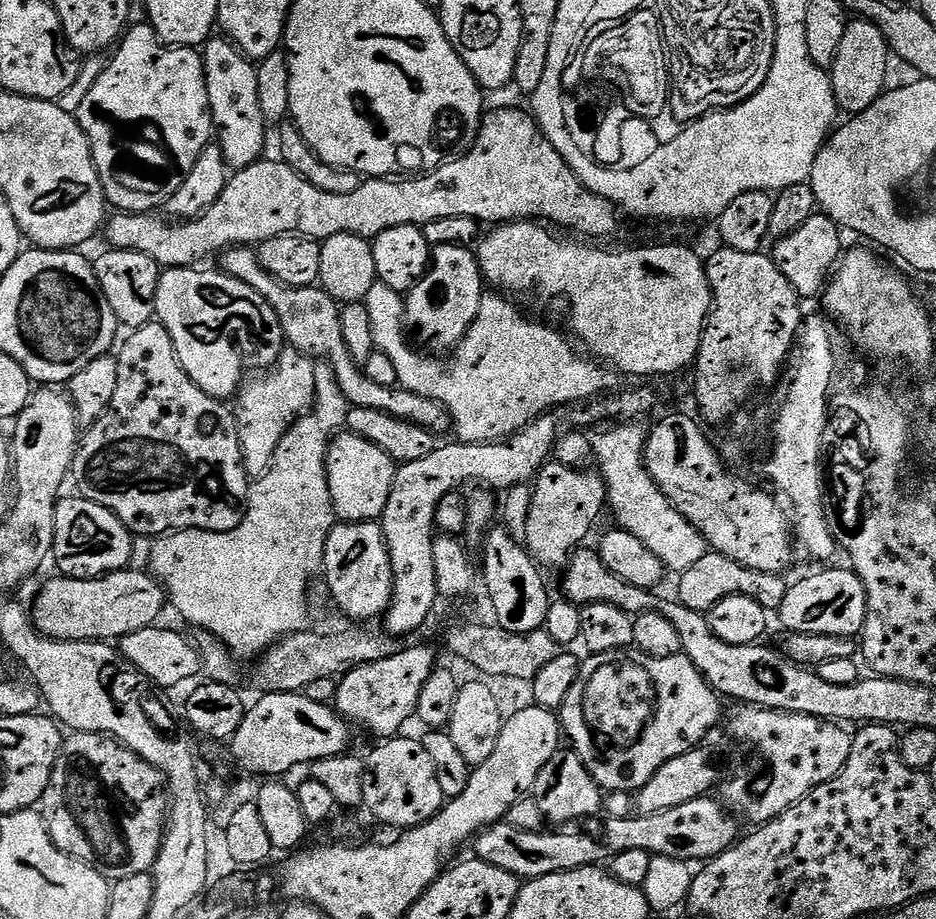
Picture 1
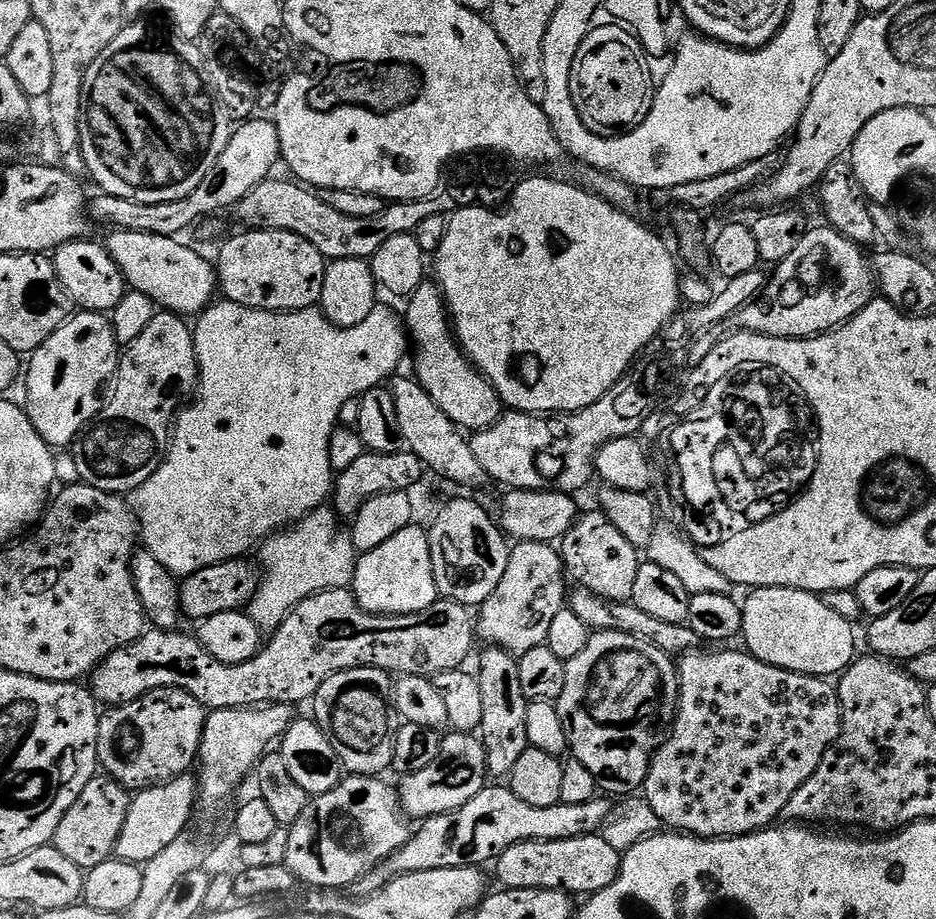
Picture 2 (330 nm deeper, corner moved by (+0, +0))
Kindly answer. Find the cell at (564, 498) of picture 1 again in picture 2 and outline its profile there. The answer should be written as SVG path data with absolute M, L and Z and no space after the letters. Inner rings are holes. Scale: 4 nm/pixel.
M537 540L513 543L501 582L478 608L474 620L475 635L479 639L481 636L485 645L501 648L517 658L526 654L526 650L534 650L534 646L545 643L553 619L566 608L564 584L564 560L552 544Z

